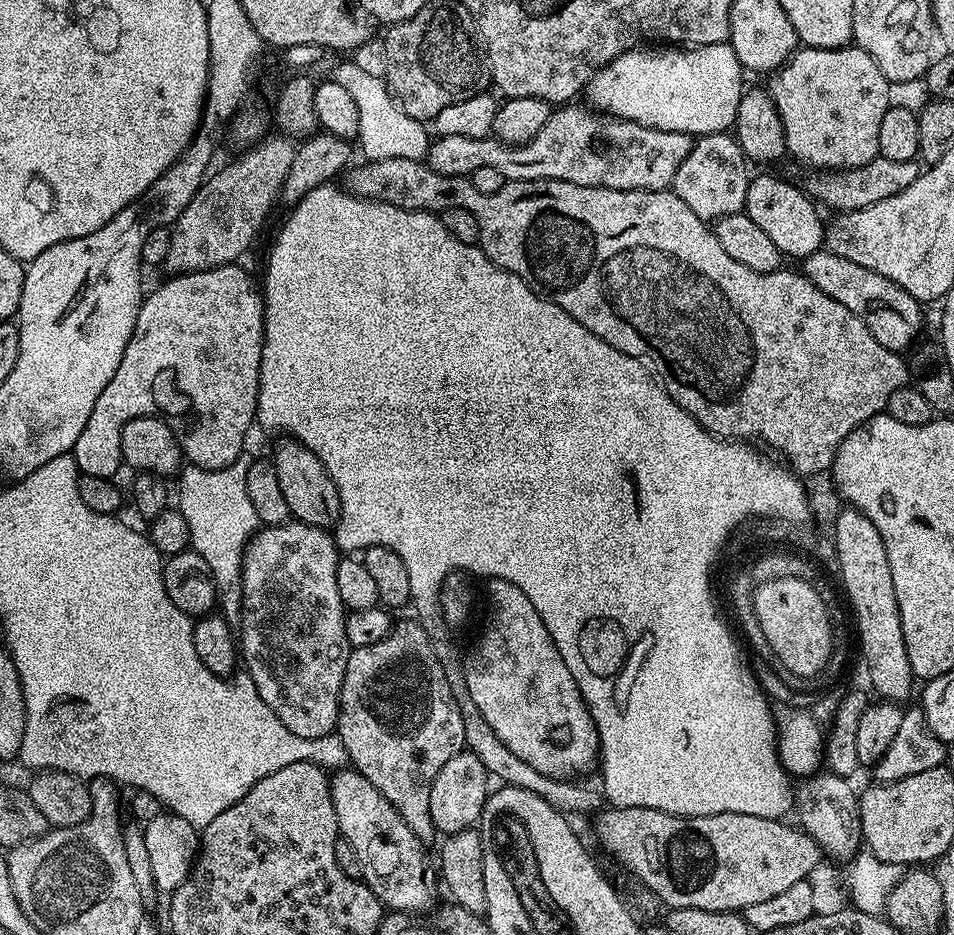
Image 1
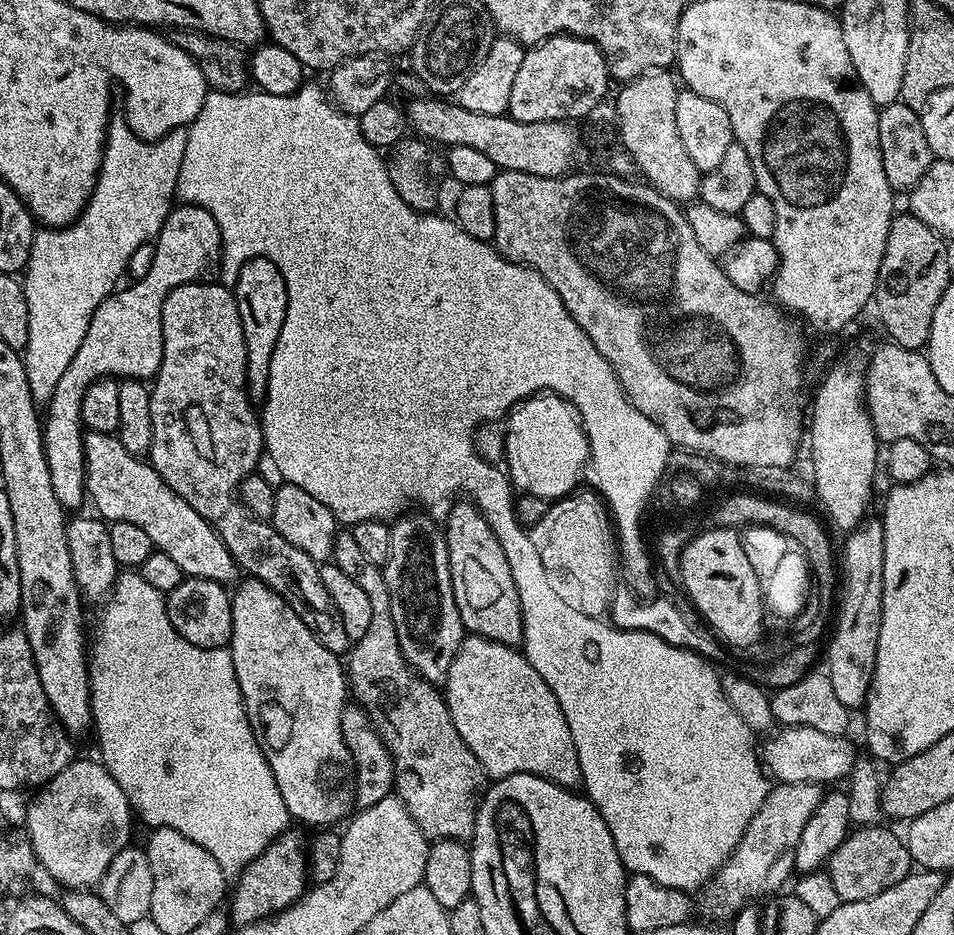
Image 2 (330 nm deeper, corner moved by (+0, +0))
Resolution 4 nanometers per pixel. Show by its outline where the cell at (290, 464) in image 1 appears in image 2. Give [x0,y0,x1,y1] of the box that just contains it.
[331,530,486,841]

